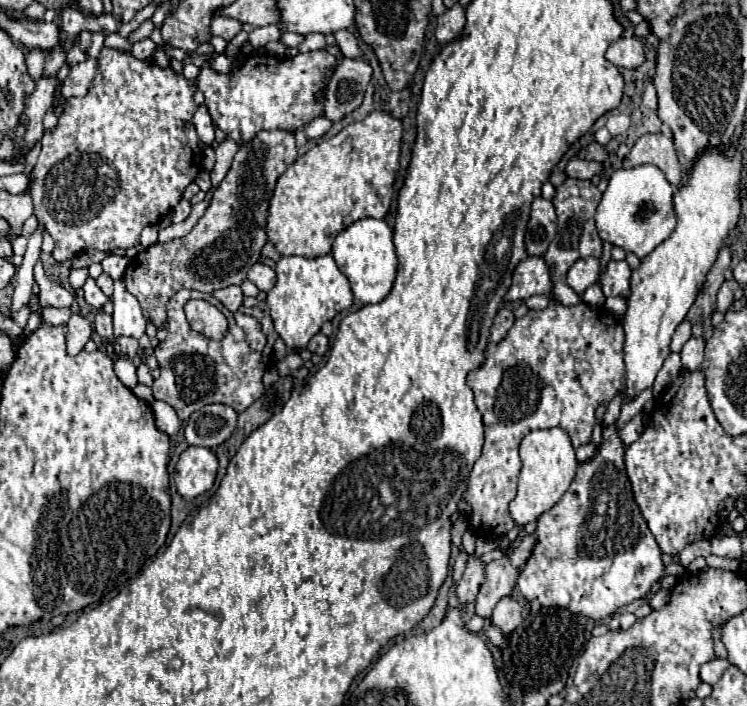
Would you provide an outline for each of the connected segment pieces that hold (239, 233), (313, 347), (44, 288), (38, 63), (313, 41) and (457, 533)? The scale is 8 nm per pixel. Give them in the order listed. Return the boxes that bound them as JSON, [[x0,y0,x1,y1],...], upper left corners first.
[[124,131,298,327],[306,333,328,355],[34,259,74,307],[26,49,44,79],[294,33,326,53],[451,513,468,551]]

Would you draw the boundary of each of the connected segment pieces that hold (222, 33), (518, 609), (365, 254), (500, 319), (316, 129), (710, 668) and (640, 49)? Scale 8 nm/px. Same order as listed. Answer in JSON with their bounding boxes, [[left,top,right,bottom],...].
[[210,17,242,41],[492,597,522,635],[332,219,396,303],[490,307,514,343],[302,115,332,139],[700,659,730,685],[606,37,644,69]]

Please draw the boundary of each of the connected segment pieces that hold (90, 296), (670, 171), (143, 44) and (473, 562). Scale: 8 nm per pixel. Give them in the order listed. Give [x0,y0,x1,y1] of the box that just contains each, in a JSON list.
[[84,277,108,309],[624,133,682,187],[130,37,156,61],[456,555,486,605]]

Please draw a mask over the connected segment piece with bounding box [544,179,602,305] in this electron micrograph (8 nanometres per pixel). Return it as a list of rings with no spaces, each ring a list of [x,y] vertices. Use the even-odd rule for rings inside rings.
[[[566,179],[562,185],[556,187],[556,195],[552,199],[558,215],[558,233],[554,241],[550,243],[548,251],[544,253],[546,263],[550,265],[550,273],[554,277],[554,289],[552,297],[556,301],[562,301],[562,305],[576,305],[580,301],[580,295],[576,295],[568,285],[566,285],[566,271],[576,259],[582,257],[602,257],[602,239],[596,231],[594,225],[594,213],[596,207],[602,199],[602,193],[598,191],[592,181],[578,181],[578,179]]]

